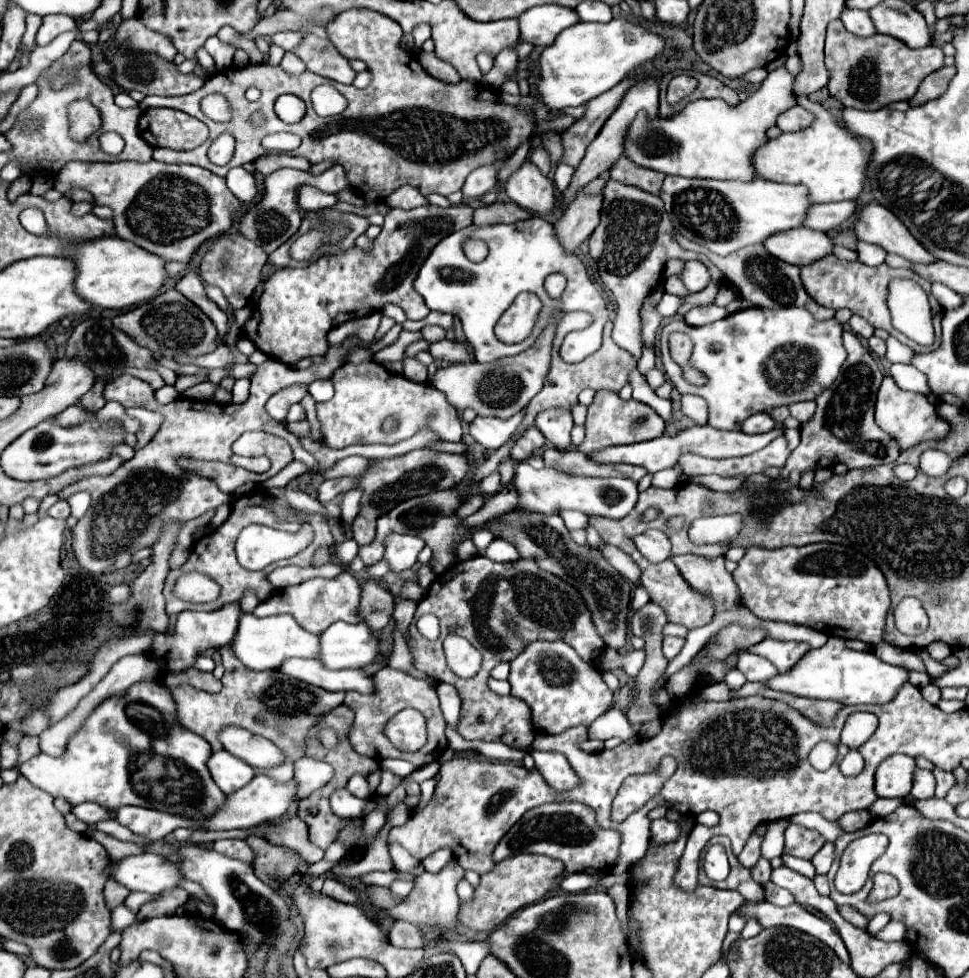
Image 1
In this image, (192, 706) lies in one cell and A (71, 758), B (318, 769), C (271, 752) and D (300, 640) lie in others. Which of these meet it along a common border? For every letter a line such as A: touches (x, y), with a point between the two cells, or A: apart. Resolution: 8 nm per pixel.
A: touches (183, 726)
B: touches (293, 766)
C: touches (256, 734)
D: touches (244, 664)

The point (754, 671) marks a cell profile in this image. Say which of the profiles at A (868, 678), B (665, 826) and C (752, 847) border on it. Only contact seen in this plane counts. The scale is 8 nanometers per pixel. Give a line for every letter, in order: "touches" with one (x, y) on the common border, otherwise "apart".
A: touches (771, 678)
B: apart
C: apart

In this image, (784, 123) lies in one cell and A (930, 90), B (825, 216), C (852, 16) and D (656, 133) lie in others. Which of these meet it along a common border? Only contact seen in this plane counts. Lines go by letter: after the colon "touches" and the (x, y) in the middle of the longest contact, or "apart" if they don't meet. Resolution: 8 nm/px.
A: apart
B: apart
C: apart
D: touches (783, 112)

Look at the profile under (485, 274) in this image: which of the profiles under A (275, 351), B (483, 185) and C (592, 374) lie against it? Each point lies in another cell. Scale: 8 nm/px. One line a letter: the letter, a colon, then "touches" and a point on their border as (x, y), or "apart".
A: touches (424, 261)
B: apart
C: touches (583, 358)

